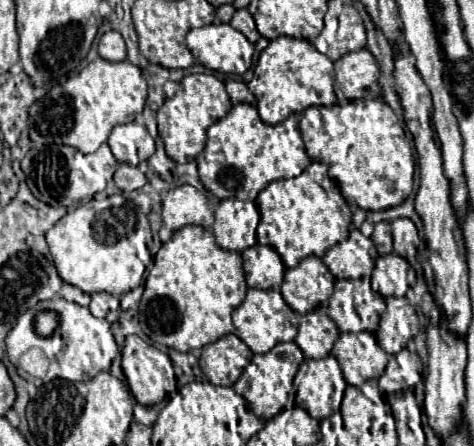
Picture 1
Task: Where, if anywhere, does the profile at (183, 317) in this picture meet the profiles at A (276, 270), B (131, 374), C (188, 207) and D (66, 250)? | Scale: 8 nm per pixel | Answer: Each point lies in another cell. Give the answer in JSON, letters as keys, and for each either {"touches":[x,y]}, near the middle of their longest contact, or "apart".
{"A":{"touches":[243,271]},"B":{"touches":[159,346]},"C":{"touches":[192,224]},"D":{"touches":[144,276]}}

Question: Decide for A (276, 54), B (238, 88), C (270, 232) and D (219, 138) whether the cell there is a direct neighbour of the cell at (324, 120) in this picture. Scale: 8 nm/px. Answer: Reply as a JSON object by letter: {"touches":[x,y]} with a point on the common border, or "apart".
{"A":{"touches":[318,106]},"B":"apart","C":{"touches":[334,182]},"D":{"touches":[303,139]}}

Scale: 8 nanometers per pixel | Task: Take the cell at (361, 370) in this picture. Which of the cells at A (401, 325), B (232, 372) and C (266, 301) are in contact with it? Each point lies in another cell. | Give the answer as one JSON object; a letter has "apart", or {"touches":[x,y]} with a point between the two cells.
{"A":{"touches":[381,346]},"B":"apart","C":"apart"}

